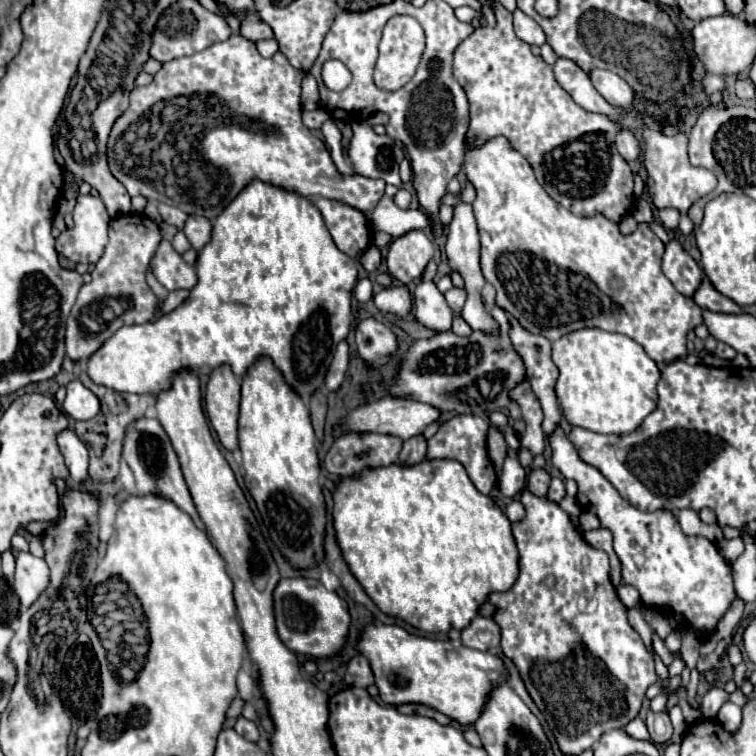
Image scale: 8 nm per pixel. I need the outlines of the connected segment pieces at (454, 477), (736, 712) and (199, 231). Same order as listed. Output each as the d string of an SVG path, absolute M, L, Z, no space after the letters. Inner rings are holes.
M424 459L416 465L400 465L400 463L392 463L392 465L382 465L382 467L374 467L374 469L364 469L360 475L356 477L340 477L334 483L334 509L332 509L332 517L334 517L334 531L336 531L336 543L342 551L344 561L348 563L352 575L358 579L358 583L364 587L364 591L368 593L368 597L378 605L380 611L384 611L386 615L392 617L400 617L406 623L428 631L428 633L446 633L450 629L464 629L476 615L478 615L478 607L488 599L488 595L492 591L508 591L516 577L518 577L518 549L512 537L512 529L510 529L510 521L508 517L500 511L500 507L488 497L482 495L470 481L466 469L460 465L460 461L454 459Z
M722 707L718 713L718 721L726 731L736 731L742 723L742 707Z
M190 215L184 223L184 235L188 237L188 241L192 243L192 247L196 251L200 251L208 241L210 241L210 233L212 233L212 223L206 217L196 217Z

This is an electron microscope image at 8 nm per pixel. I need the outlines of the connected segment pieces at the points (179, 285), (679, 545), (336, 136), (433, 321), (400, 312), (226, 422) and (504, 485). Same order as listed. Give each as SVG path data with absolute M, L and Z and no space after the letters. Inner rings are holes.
M162 239L162 243L158 245L150 261L150 271L168 291L192 289L198 279L196 269L188 265L166 239Z
M558 425L550 435L548 443L552 449L552 465L566 477L574 479L578 483L578 505L584 511L590 511L598 515L602 527L610 529L614 535L614 551L622 561L622 581L626 585L632 585L640 591L642 603L650 609L668 609L674 613L684 615L684 623L692 627L698 633L710 633L716 629L716 623L722 619L730 603L736 599L736 589L732 583L732 567L730 563L718 553L718 547L708 541L706 537L686 537L678 525L678 519L672 511L640 511L632 507L626 499L620 497L620 493L614 489L614 485L592 465L584 463L580 455L576 453L572 441Z
M326 121L326 123L322 125L322 133L324 133L326 147L328 147L328 151L330 151L330 157L332 157L334 165L338 167L338 171L340 171L342 175L354 175L354 169L352 169L350 165L346 165L346 159L342 157L342 145L340 145L342 133L340 133L340 129L336 127L336 123L334 123L334 121Z
M430 261L422 281L414 289L414 317L432 331L450 331L454 313L448 307L444 295L438 291L436 283L432 281L436 273L436 263Z
M406 285L388 287L374 295L374 303L382 313L394 313L398 317L408 317L412 311L412 293Z
M220 365L210 373L204 401L210 425L218 433L220 443L230 451L238 449L236 431L238 431L240 381L234 377L228 365Z
M506 455L502 477L500 477L500 491L506 497L514 497L524 489L524 481L526 481L526 469L520 467L514 455Z

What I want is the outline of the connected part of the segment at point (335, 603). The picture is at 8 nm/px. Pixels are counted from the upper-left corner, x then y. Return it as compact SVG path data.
M292 577L282 579L274 589L274 619L280 641L294 653L308 657L330 657L336 655L348 635L348 607L334 591L324 589L316 579Z

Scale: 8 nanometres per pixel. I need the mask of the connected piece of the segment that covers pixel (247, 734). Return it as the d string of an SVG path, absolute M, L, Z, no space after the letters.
M238 717L234 729L236 729L236 733L240 733L246 741L252 741L252 743L256 743L258 737L260 737L260 731L258 731L256 723L252 723L252 721L244 719L244 717Z

